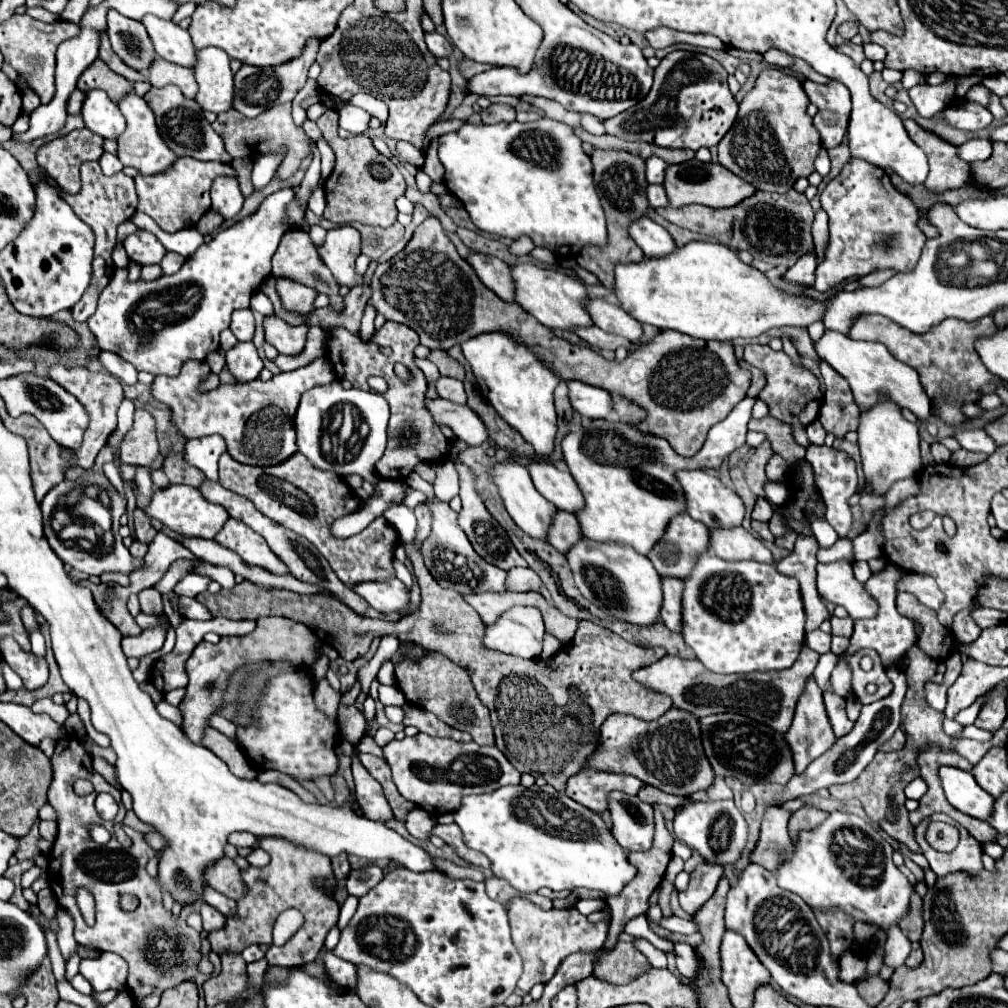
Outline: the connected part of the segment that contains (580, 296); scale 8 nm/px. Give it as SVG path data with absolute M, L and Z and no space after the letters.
M508 263L508 267L514 279L514 303L518 303L526 313L534 315L542 325L562 331L568 331L576 325L592 325L590 315L582 307L582 301L586 299L586 289L580 279L556 269L536 267L534 263Z

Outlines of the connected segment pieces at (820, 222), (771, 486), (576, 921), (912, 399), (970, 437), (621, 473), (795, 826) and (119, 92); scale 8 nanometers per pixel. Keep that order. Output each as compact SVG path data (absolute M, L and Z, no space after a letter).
M818 209L812 224L813 243L816 247L817 260L822 262L829 243L828 215L823 209Z
M766 483L764 489L766 489L768 499L770 499L774 505L786 505L788 499L790 499L790 495L788 495L788 491L786 491L786 487L784 487L782 483Z
M516 897L510 901L508 919L510 919L510 927L512 927L514 945L524 959L524 973L518 981L518 989L524 993L528 993L536 983L548 983L554 977L558 965L562 963L562 959L566 955L578 953L578 951L600 949L604 945L606 933L608 933L606 921L590 923L586 917L582 917L582 913L578 913L576 907L544 911L522 897Z
M824 331L824 335L814 343L816 355L820 361L828 363L836 373L840 373L854 393L854 399L860 407L860 411L870 409L878 401L878 391L886 389L890 393L890 399L896 401L900 407L908 407L918 419L930 417L930 399L918 379L918 373L908 367L906 363L898 361L890 355L890 351L882 343L868 343L868 341L854 341L848 335L842 335L838 331Z
M958 429L954 437L958 439L960 447L966 451L982 451L986 455L992 455L996 451L994 441L980 429Z
M744 397L730 415L716 423L704 447L694 457L680 457L666 439L644 435L626 423L594 419L588 429L578 429L562 439L564 461L584 495L584 507L576 511L582 535L592 541L620 541L646 555L662 537L668 521L686 511L686 499L674 471L720 467L722 459L746 443L748 421L754 407L752 397Z
M804 805L796 813L792 813L792 817L790 817L790 835L792 835L792 839L798 835L800 829L810 831L810 829L818 827L826 819L826 815L828 815L826 811L822 811L818 807L812 807L812 805Z
M96 59L78 79L76 85L80 91L90 91L90 89L102 89L108 93L112 101L120 101L126 93L132 93L132 83L122 79L118 73L110 71L102 59Z

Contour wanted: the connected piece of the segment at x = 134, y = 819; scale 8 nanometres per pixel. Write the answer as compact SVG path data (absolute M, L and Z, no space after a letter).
M128 810L123 824L128 825L128 827L132 827L132 829L137 831L142 831L142 833L150 833L150 831L154 831L154 827L152 827L152 825L148 825L148 823L143 823L140 821L133 810Z

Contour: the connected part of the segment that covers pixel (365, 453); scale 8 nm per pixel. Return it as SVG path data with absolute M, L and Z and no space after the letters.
M338 379L312 387L300 399L294 425L298 433L298 449L306 455L314 467L322 471L334 471L340 477L360 475L376 487L376 461L386 449L388 427L388 403L380 393L362 389L344 389Z

